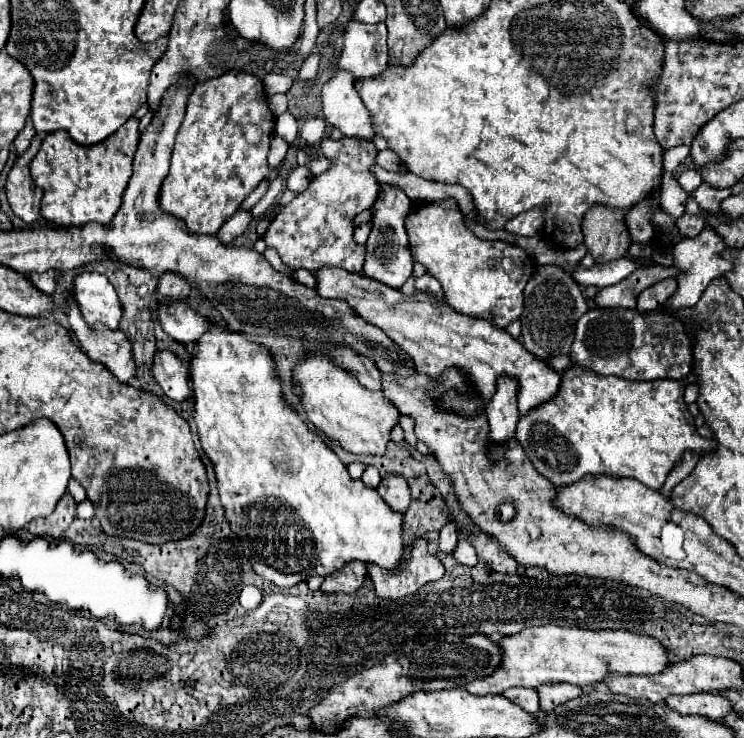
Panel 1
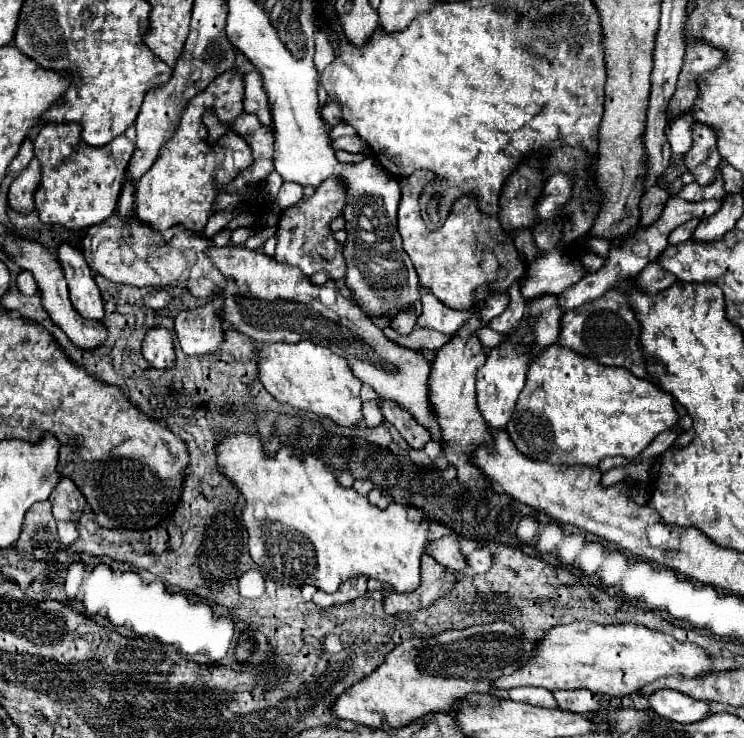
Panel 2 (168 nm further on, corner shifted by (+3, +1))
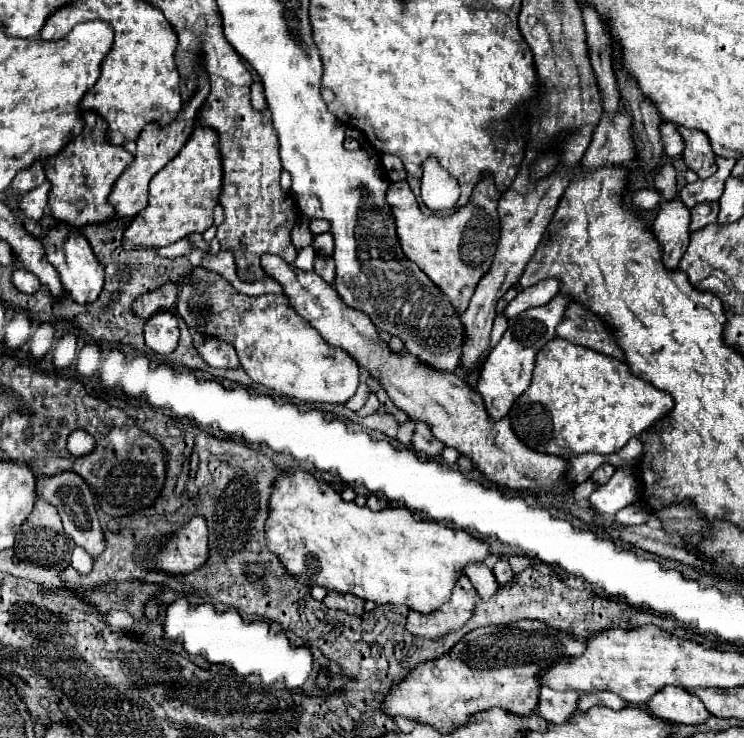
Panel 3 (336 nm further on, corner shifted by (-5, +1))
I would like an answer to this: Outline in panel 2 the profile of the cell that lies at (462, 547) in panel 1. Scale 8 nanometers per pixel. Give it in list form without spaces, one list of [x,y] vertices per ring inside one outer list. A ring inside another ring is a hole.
[[[478,548],[478,550],[472,552],[466,560],[468,560],[468,564],[470,564],[470,568],[472,568],[474,572],[484,574],[484,572],[488,572],[490,566],[492,566],[492,552],[490,552],[488,548]]]

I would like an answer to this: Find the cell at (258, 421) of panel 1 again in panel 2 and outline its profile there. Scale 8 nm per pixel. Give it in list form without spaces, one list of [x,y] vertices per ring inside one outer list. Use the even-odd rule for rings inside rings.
[[[224,434],[222,436],[222,444],[218,446],[218,468],[224,476],[228,476],[230,480],[234,480],[234,484],[240,488],[240,492],[246,496],[246,506],[244,506],[244,524],[248,528],[248,534],[250,534],[250,540],[248,540],[248,548],[250,548],[250,556],[252,560],[260,566],[258,570],[264,572],[268,578],[272,578],[274,582],[280,582],[280,584],[288,584],[288,586],[304,586],[304,584],[312,584],[316,586],[318,590],[324,590],[324,592],[336,592],[338,586],[344,582],[344,580],[350,580],[350,578],[356,578],[356,576],[366,576],[366,578],[372,578],[372,580],[380,580],[380,582],[386,582],[390,584],[390,588],[394,592],[414,592],[420,584],[420,558],[426,554],[426,548],[428,544],[432,542],[428,538],[428,520],[408,520],[406,516],[406,508],[402,504],[396,504],[396,502],[390,502],[386,510],[380,510],[378,506],[370,504],[366,496],[360,496],[354,488],[342,488],[338,484],[338,480],[334,478],[334,474],[330,474],[324,466],[322,460],[318,460],[316,456],[312,454],[294,454],[294,446],[282,446],[274,458],[268,458],[264,454],[264,448],[262,448],[262,440],[258,434],[236,434],[236,436],[230,436],[230,434]]]

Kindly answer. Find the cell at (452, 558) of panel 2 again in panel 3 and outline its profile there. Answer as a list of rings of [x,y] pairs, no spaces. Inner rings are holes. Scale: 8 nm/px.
[[[470,562],[470,564],[466,564],[464,566],[464,574],[470,578],[472,586],[476,588],[476,592],[478,592],[478,596],[482,600],[494,596],[496,588],[498,588],[498,582],[496,582],[492,570],[484,562]]]

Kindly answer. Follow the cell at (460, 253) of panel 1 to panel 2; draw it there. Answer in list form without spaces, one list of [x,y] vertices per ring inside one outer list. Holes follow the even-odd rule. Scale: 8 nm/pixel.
[[[417,170],[406,180],[398,180],[402,190],[402,200],[398,204],[398,232],[402,236],[404,252],[418,272],[420,284],[452,310],[468,310],[474,304],[474,290],[480,284],[488,282],[494,288],[494,294],[506,292],[514,280],[524,276],[526,266],[518,260],[516,248],[506,246],[508,238],[502,232],[498,218],[484,214],[474,196],[460,196],[444,226],[428,230],[420,216],[419,198],[433,180],[434,174],[427,170]]]

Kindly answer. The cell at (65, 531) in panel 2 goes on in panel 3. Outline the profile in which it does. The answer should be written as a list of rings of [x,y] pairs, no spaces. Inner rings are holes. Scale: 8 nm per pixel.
[[[76,546],[76,548],[74,548],[74,552],[72,552],[72,560],[70,560],[70,564],[72,564],[80,574],[86,574],[86,572],[90,572],[90,570],[92,570],[94,560],[92,560],[92,556],[90,556],[84,548]]]

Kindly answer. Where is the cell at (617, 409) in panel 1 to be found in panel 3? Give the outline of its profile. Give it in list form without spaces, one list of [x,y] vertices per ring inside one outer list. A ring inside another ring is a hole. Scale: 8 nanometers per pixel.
[[[556,336],[538,352],[532,384],[508,416],[526,446],[568,460],[586,452],[614,454],[632,436],[656,426],[672,408],[674,400],[668,392],[632,374],[624,362]]]

